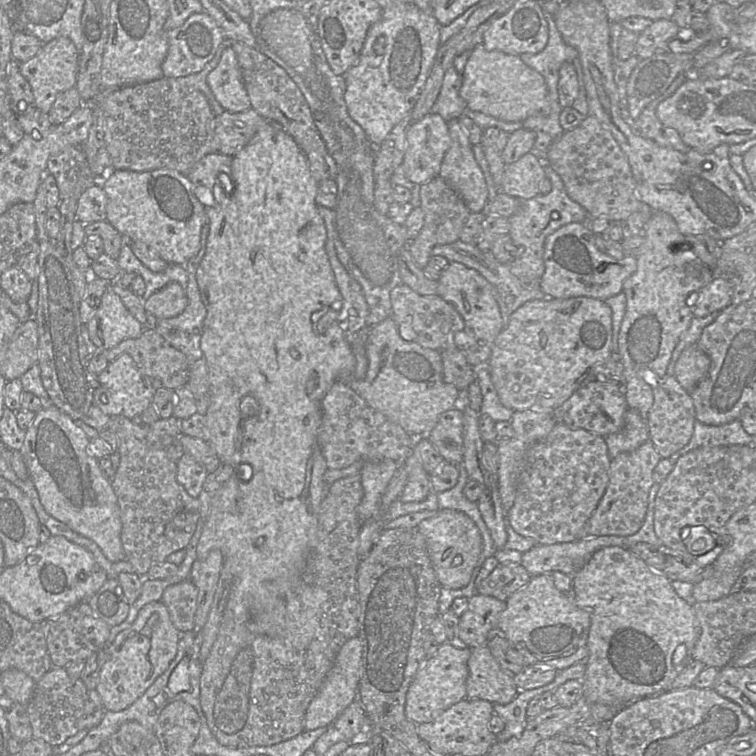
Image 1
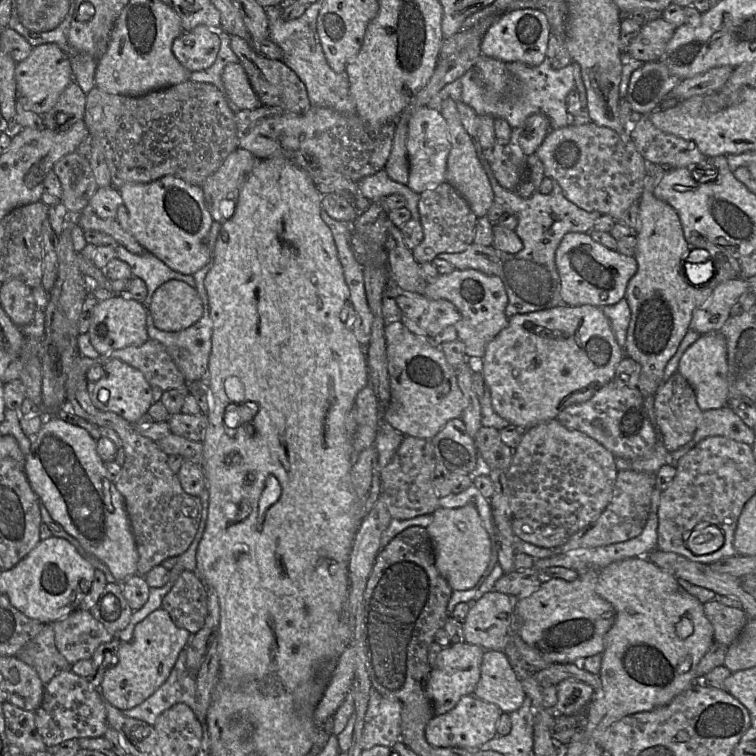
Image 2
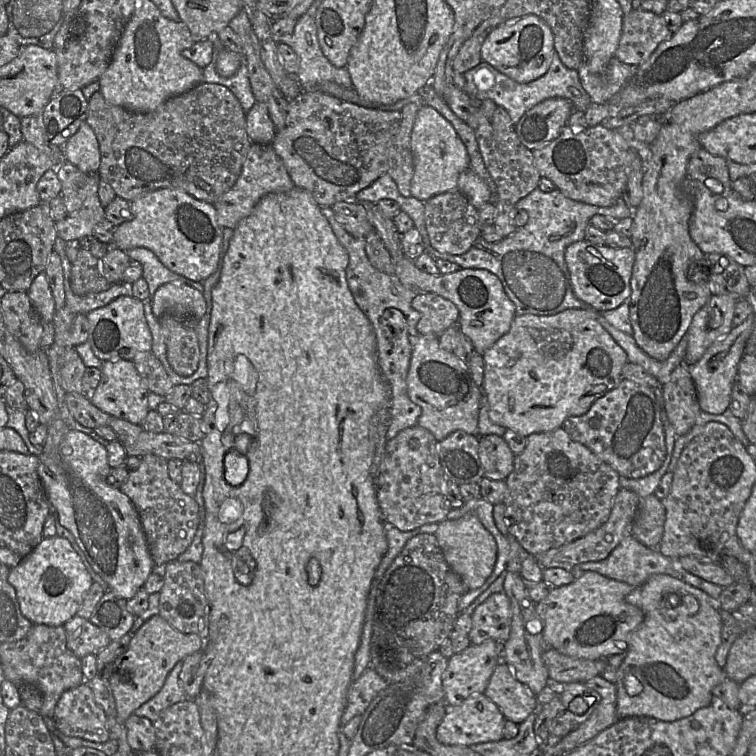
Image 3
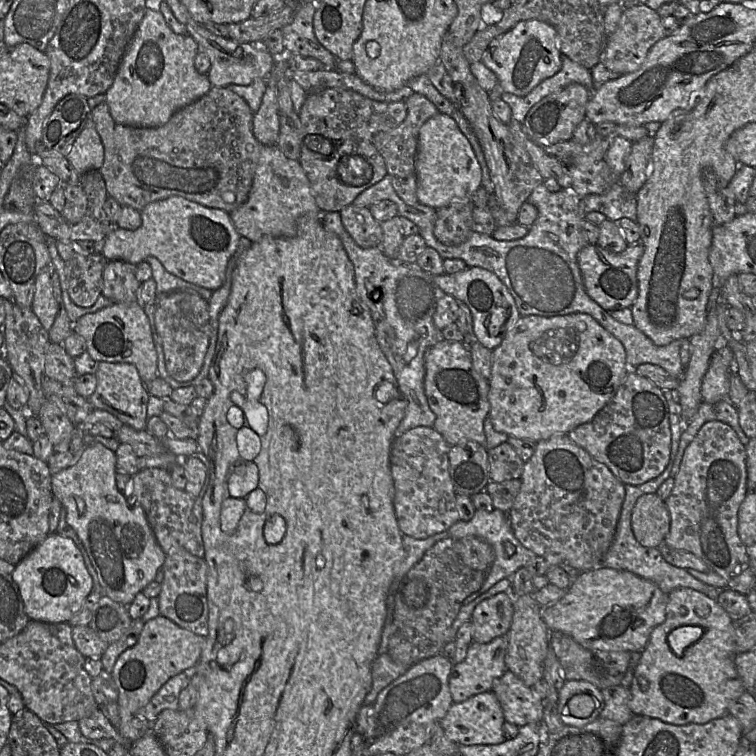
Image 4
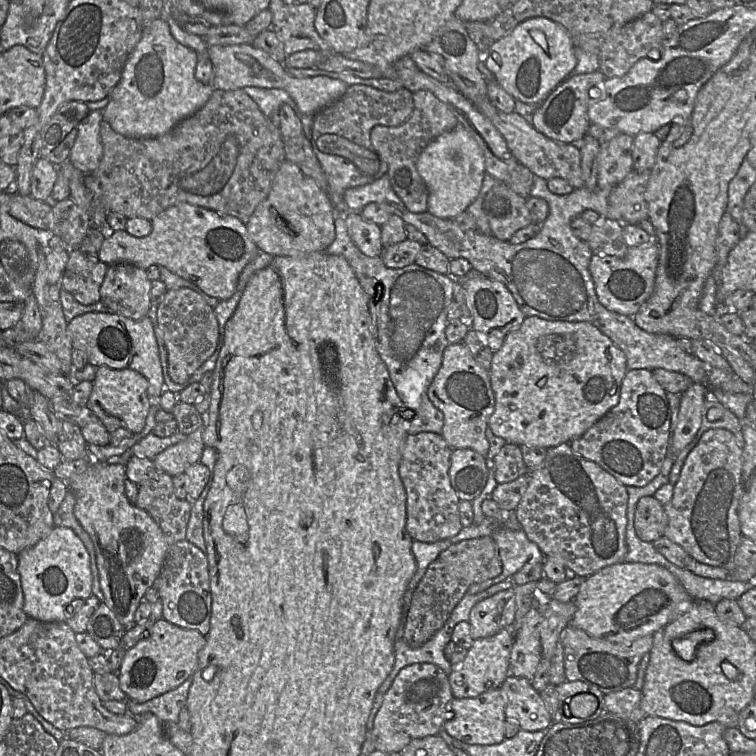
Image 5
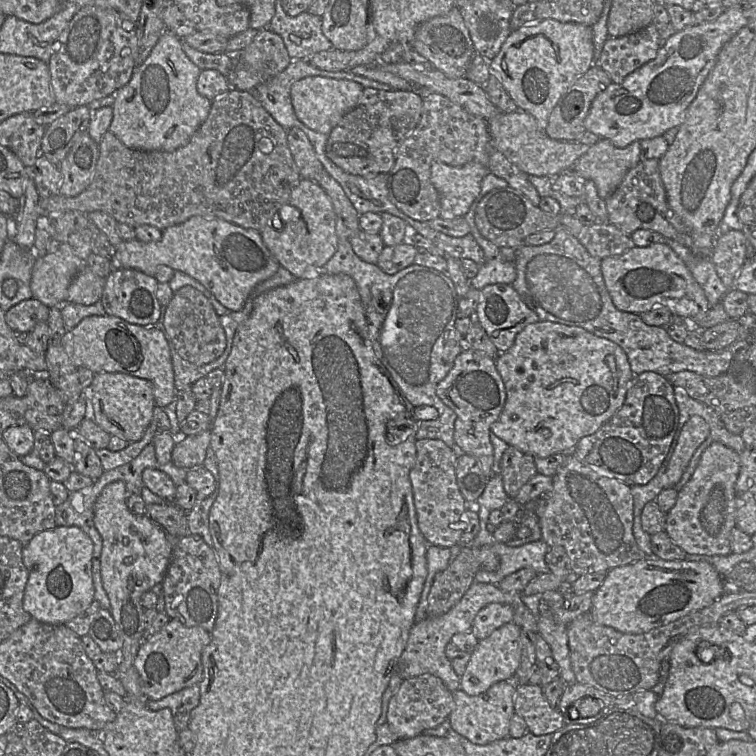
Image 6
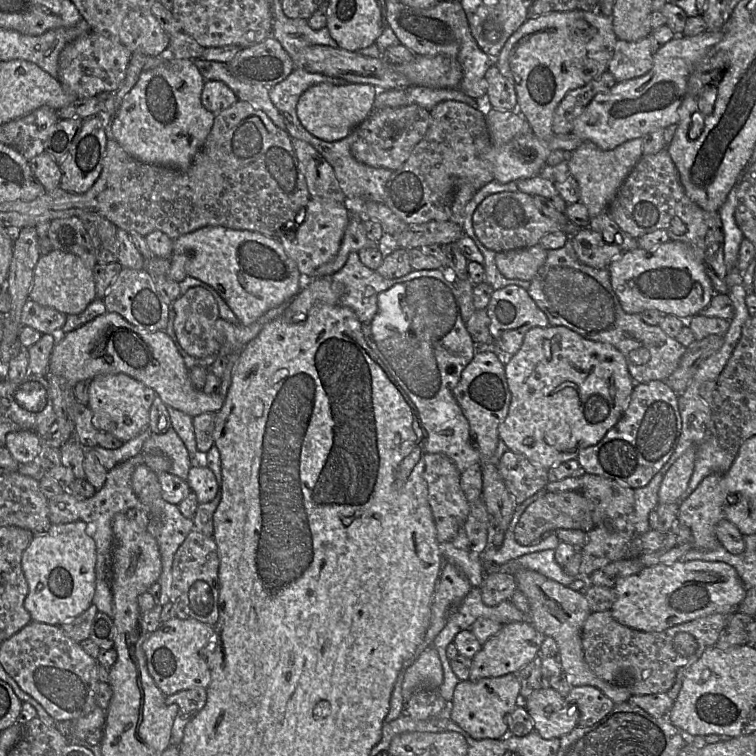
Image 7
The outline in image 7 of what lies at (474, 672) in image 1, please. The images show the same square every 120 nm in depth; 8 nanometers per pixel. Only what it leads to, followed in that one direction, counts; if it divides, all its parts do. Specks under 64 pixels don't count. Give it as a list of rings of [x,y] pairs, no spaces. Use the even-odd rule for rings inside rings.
[[[548,686],[535,690],[521,703],[533,720],[534,730],[544,739],[560,738],[578,726],[577,715],[572,714],[569,710],[569,708],[576,710],[576,706],[569,705],[564,697]]]

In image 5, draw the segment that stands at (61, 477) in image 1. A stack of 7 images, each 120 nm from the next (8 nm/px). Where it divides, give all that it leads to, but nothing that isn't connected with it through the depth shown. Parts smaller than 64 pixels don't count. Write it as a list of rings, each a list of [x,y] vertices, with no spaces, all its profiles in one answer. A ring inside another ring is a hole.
[[[91,462],[81,474],[65,484],[75,495],[74,515],[91,537],[95,548],[104,603],[125,629],[135,622],[135,611],[144,594],[160,575],[168,553],[164,534],[146,511],[131,504],[125,495],[125,466]]]

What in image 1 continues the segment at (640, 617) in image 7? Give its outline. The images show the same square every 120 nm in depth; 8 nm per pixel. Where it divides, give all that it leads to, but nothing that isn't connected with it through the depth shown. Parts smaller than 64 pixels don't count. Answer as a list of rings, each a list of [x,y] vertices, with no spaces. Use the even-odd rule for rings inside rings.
[[[550,574],[531,577],[526,586],[510,595],[506,607],[498,616],[497,632],[503,635],[525,658],[525,663],[547,665],[556,670],[567,668],[588,656],[587,639],[591,625],[591,615],[577,605],[575,592],[560,591],[555,587]]]

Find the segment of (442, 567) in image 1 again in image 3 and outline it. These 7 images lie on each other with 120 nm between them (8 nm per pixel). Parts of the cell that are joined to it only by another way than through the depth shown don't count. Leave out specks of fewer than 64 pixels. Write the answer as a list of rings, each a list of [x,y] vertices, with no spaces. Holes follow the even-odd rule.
[[[467,513],[461,518],[445,519],[434,533],[444,558],[452,570],[459,575],[469,590],[483,585],[491,575],[497,559],[497,543],[478,517]]]

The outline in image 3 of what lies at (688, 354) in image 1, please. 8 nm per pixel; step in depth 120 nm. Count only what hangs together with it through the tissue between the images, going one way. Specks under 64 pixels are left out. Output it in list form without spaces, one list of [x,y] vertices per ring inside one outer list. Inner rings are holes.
[[[754,313],[743,323],[733,326],[724,337],[714,342],[688,371],[693,379],[701,411],[709,414],[722,414],[728,409],[734,383],[737,379],[738,365],[745,353],[745,346],[753,330]]]

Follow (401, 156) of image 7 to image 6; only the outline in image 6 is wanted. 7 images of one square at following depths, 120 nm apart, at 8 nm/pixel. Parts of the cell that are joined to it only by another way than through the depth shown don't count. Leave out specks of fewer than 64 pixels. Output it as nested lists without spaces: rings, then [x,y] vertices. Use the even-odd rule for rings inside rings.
[[[364,88],[357,105],[329,133],[327,157],[345,172],[358,176],[388,174],[395,163],[395,149],[413,132],[421,119],[422,98],[412,90]]]

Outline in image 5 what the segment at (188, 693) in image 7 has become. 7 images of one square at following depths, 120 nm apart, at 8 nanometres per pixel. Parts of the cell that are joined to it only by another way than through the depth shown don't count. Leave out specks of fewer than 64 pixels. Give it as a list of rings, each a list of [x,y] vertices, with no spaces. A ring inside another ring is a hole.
[[[193,676],[185,680],[177,688],[146,702],[139,703],[127,699],[127,712],[130,715],[142,715],[150,712],[162,722],[178,723],[180,711],[183,707],[186,707],[188,692],[192,684]]]

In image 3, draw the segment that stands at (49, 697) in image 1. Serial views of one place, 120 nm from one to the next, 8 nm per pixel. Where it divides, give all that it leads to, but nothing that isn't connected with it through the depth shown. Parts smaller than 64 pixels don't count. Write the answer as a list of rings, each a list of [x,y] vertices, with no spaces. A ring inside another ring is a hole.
[[[87,681],[62,693],[52,718],[66,736],[99,743],[109,740],[106,714],[95,702]]]

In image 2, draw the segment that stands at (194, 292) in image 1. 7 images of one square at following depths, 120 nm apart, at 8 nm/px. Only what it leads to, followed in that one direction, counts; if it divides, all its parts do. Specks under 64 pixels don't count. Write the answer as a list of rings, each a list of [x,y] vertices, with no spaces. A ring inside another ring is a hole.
[[[211,258],[207,265],[192,275],[195,280],[195,289],[197,290],[203,304],[203,314],[192,326],[174,332],[160,330],[154,325],[149,307],[145,307],[146,325],[149,338],[160,342],[165,347],[173,362],[184,375],[186,383],[192,383],[198,380],[206,380],[207,382],[208,362],[211,352],[212,321],[210,318],[208,296],[204,287],[204,279],[212,265],[213,260]]]

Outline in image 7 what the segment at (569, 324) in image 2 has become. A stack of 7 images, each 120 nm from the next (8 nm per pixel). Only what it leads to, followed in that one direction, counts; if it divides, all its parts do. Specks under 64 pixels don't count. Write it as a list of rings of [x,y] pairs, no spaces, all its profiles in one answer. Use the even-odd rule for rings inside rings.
[[[565,326],[534,327],[524,336],[520,350],[505,365],[511,393],[507,417],[499,425],[499,438],[508,450],[524,455],[545,469],[576,459],[581,450],[598,443],[618,422],[635,382],[623,354],[609,343],[584,338]]]

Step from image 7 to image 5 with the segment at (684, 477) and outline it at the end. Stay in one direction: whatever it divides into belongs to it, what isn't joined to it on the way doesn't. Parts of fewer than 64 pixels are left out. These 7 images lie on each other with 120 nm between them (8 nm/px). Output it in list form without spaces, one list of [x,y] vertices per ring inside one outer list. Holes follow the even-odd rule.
[[[693,382],[680,395],[678,424],[673,437],[673,455],[680,453],[697,434],[706,396],[707,385],[700,382]]]

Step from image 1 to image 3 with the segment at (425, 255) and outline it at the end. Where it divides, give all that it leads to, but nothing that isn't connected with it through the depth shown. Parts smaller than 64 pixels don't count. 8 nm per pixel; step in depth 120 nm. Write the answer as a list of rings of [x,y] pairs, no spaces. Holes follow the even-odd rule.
[[[459,190],[438,194],[424,202],[424,218],[431,246],[438,252],[451,255],[466,253],[480,236],[478,211]]]

